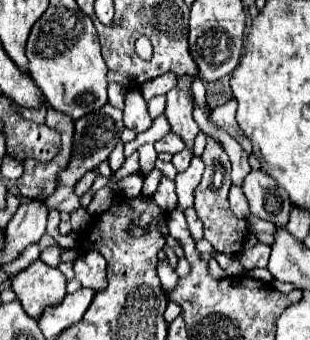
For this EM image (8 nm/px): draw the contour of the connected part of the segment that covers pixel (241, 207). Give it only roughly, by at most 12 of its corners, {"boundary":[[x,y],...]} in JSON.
{"boundary":[[236,186],[230,188],[230,208],[234,216],[250,216],[248,200]]}

